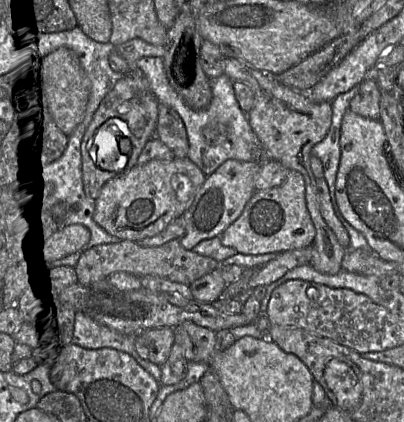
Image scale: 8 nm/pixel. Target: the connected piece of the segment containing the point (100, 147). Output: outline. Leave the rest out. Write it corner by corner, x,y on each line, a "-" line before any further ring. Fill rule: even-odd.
119,118
107,120
96,132
90,148
95,164
103,170
123,171
129,156
120,151
119,142
122,138
127,137
130,137
127,123

